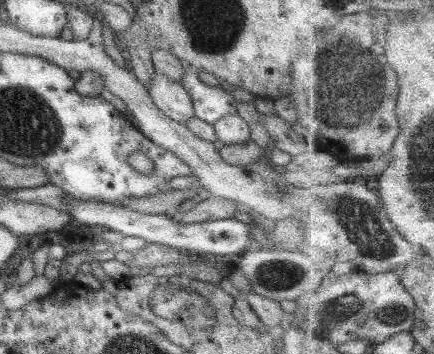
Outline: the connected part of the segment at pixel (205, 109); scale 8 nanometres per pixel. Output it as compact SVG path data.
M187 65L181 83L193 97L195 117L215 124L220 118L238 112L235 97L227 89L207 85L197 77L197 71Z

